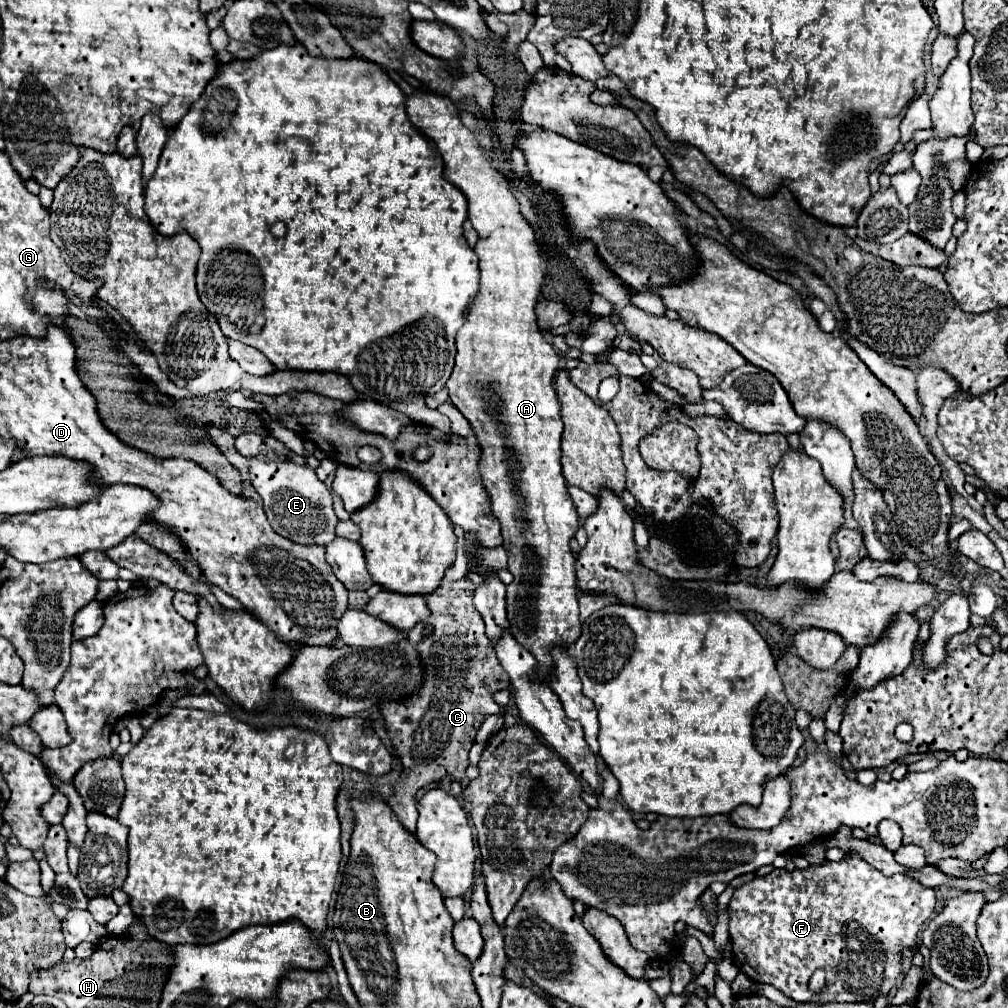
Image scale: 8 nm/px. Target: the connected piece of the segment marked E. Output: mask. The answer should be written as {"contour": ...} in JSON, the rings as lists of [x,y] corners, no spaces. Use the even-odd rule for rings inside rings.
{"contour":[[[249,459],[249,473],[251,483],[257,489],[257,493],[263,499],[265,515],[271,523],[271,527],[291,539],[299,545],[321,545],[327,547],[337,535],[335,527],[339,523],[335,511],[333,511],[333,499],[331,491],[317,479],[315,471],[311,467],[295,465],[293,461],[257,461]]]}

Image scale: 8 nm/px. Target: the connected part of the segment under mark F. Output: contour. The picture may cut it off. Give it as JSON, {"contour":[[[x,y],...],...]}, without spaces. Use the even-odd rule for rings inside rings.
{"contour":[[[847,853],[845,859],[841,863],[831,863],[827,861],[821,867],[809,867],[809,869],[795,869],[795,871],[787,871],[787,869],[775,869],[773,873],[765,875],[765,877],[755,877],[753,881],[741,885],[735,889],[731,903],[729,903],[729,935],[733,941],[733,961],[735,965],[747,973],[747,977],[755,983],[767,983],[773,985],[775,989],[779,989],[785,997],[797,1001],[797,1003],[853,1003],[853,1001],[875,1001],[881,995],[887,995],[893,987],[895,981],[901,973],[901,951],[905,947],[915,947],[917,943],[917,933],[921,929],[921,925],[931,917],[935,909],[935,891],[923,887],[921,883],[915,883],[911,877],[897,873],[893,877],[885,877],[881,875],[877,869],[873,869],[867,861],[863,861],[859,857],[859,853]],[[817,967],[823,967],[827,973],[827,983],[819,993],[813,993],[809,989],[809,979],[815,973]]]}

